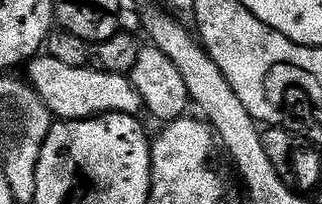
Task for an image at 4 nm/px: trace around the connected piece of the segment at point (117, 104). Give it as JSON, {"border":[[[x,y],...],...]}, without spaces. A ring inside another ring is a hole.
{"border":[[[37,55],[27,62],[27,80],[33,91],[46,103],[53,118],[61,122],[83,121],[106,113],[141,112],[142,106],[138,91],[132,85],[131,76],[122,73],[107,73],[99,67],[65,67],[58,59],[47,55]]]}

